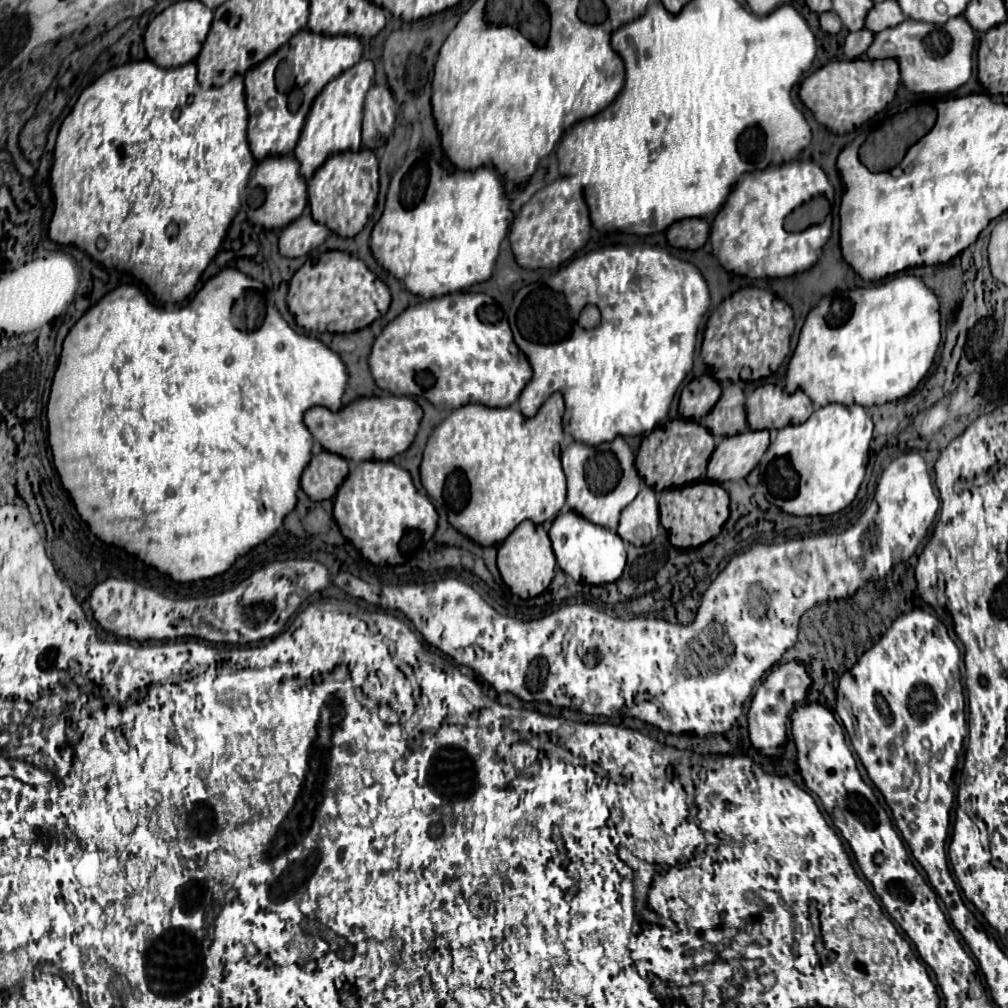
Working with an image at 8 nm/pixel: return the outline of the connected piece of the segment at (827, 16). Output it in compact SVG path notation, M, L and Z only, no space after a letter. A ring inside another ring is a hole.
M833 10L819 14L819 24L829 34L837 34L841 30L841 20L839 20L839 16L835 16Z

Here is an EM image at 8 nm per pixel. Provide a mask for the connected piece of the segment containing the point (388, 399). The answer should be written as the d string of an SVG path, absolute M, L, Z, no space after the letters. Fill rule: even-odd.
M388 395L385 398L357 398L339 412L315 406L305 412L305 424L315 436L315 440L333 454L339 454L353 462L363 460L391 460L393 456L405 452L419 428L423 410L409 396Z

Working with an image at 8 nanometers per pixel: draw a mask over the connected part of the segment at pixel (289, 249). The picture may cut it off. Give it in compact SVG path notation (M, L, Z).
M309 212L299 216L299 220L291 222L279 236L279 254L285 258L305 256L309 250L321 246L329 230L323 224L317 224Z

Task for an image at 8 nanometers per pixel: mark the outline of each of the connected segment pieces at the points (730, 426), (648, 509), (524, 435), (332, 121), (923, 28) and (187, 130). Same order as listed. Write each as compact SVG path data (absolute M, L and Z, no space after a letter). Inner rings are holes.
M731 384L723 390L715 408L705 416L703 424L715 436L733 436L745 432L747 418L745 418L745 396L737 384Z
M645 486L639 496L621 512L617 534L633 546L649 544L659 530L659 506L655 492Z
M559 392L551 394L533 418L525 418L513 408L487 408L465 404L451 412L429 436L423 462L421 484L431 500L447 510L451 526L481 546L501 544L517 524L531 520L543 524L565 504L565 474L561 470L559 442L563 440L561 418L565 404Z
M361 60L353 68L331 80L331 84L327 84L327 88L323 88L323 92L315 98L305 128L301 132L301 138L295 146L295 158L301 164L301 174L305 176L305 180L313 176L313 172L323 164L323 160L327 160L329 154L345 152L345 150L357 152L361 148L363 100L369 86L373 84L373 76L375 76L373 62Z
M955 16L945 24L927 24L907 18L895 28L885 28L875 34L875 42L869 46L867 56L895 58L901 68L901 80L909 92L947 94L969 80L975 43L975 31L963 16Z
M151 60L143 62L129 62L119 68L111 68L111 72L105 72L101 78L97 78L91 86L87 86L77 104L73 106L71 114L63 120L57 144L55 144L55 160L51 168L51 186L55 194L55 212L49 224L49 236L51 240L59 244L75 244L87 254L91 254L97 262L101 262L107 268L117 268L133 274L139 278L151 294L161 302L181 302L185 300L197 286L203 270L209 266L213 256L219 250L219 244L239 212L241 206L241 192L249 180L249 174L255 166L255 158L251 160L251 150L247 144L247 104L245 104L245 92L243 92L243 76L231 78L221 88L201 88L197 80L197 66L193 62L165 70L153 64ZM105 238L107 246L105 250L97 250L97 240Z

